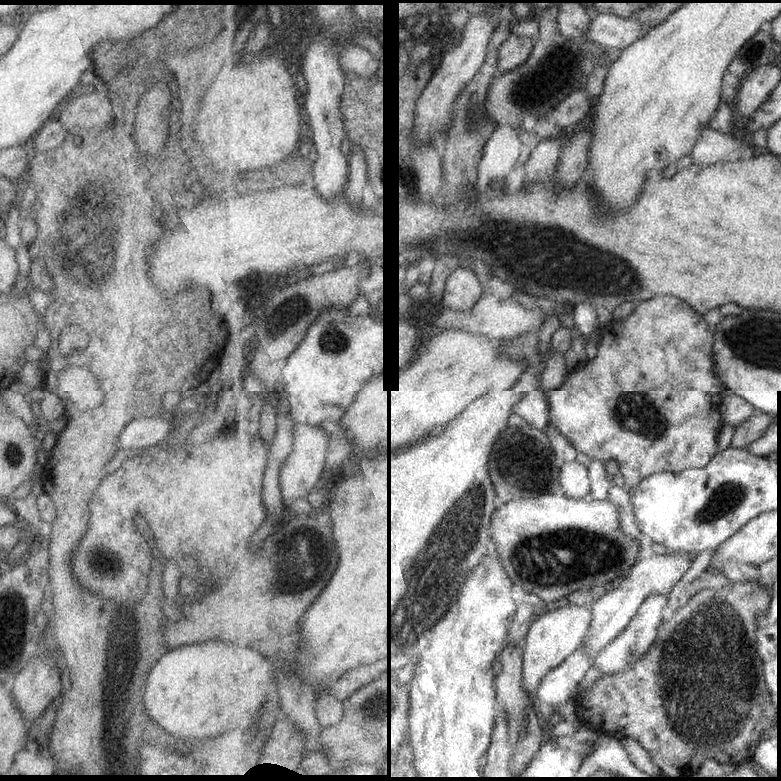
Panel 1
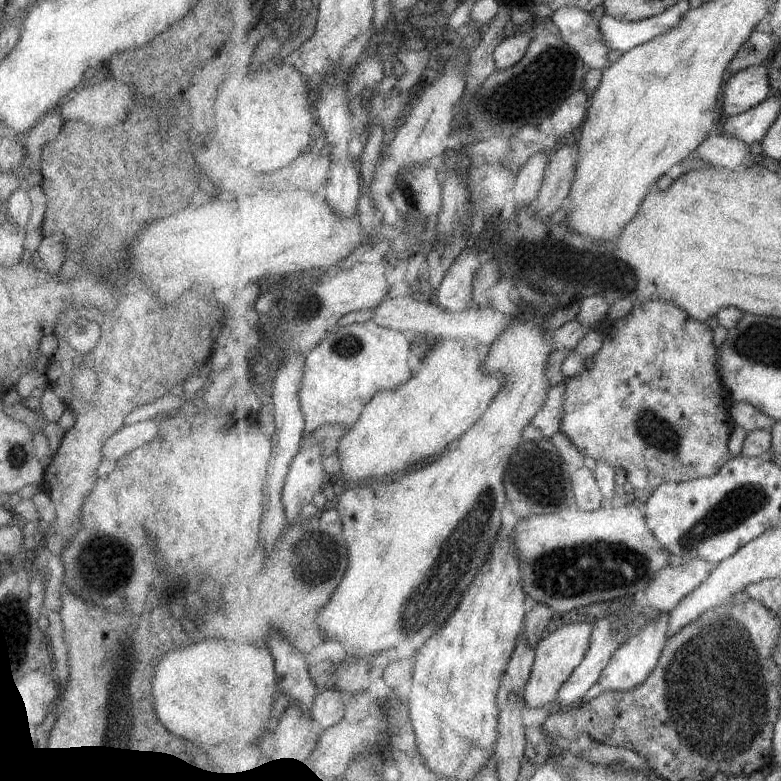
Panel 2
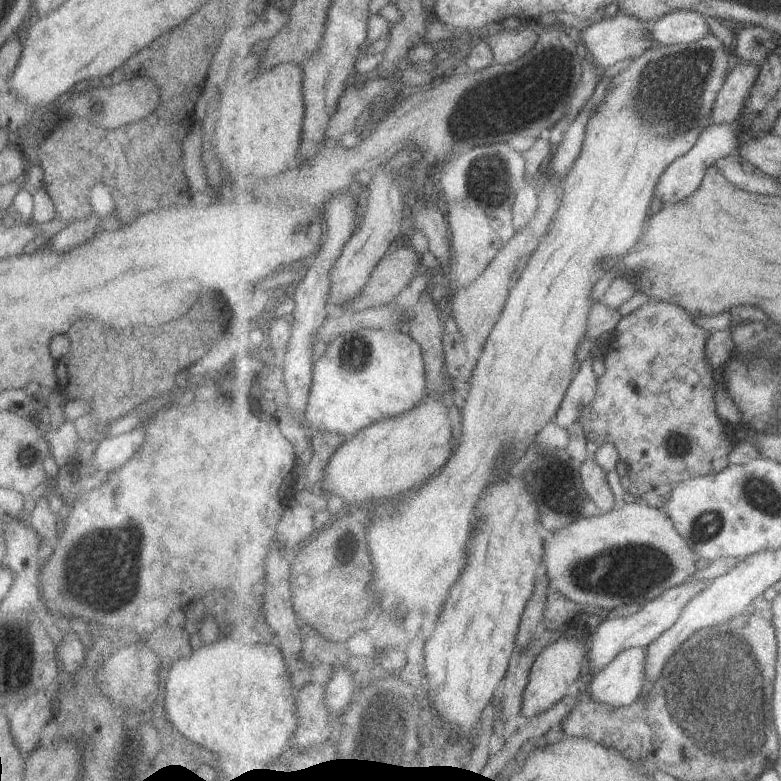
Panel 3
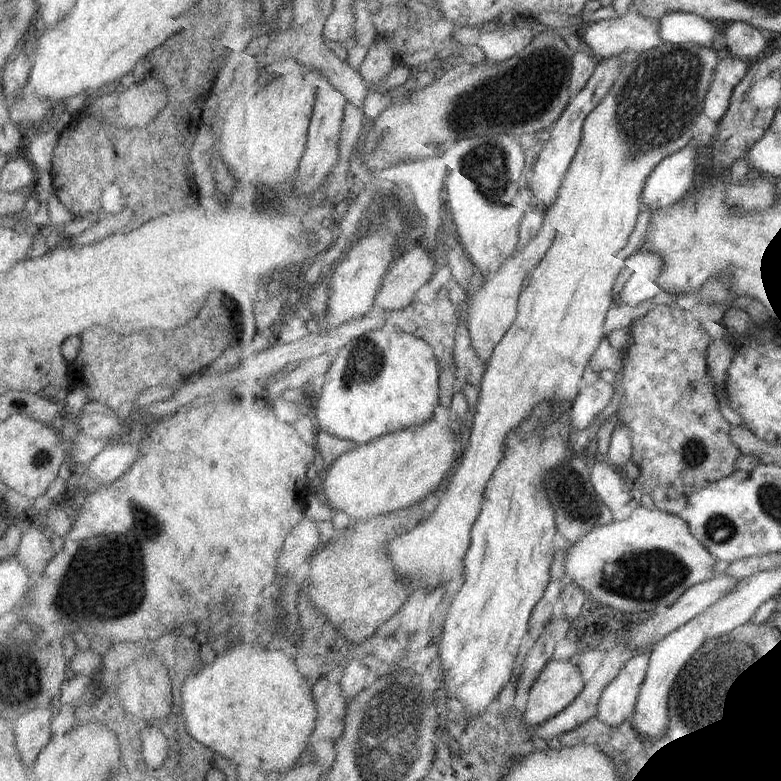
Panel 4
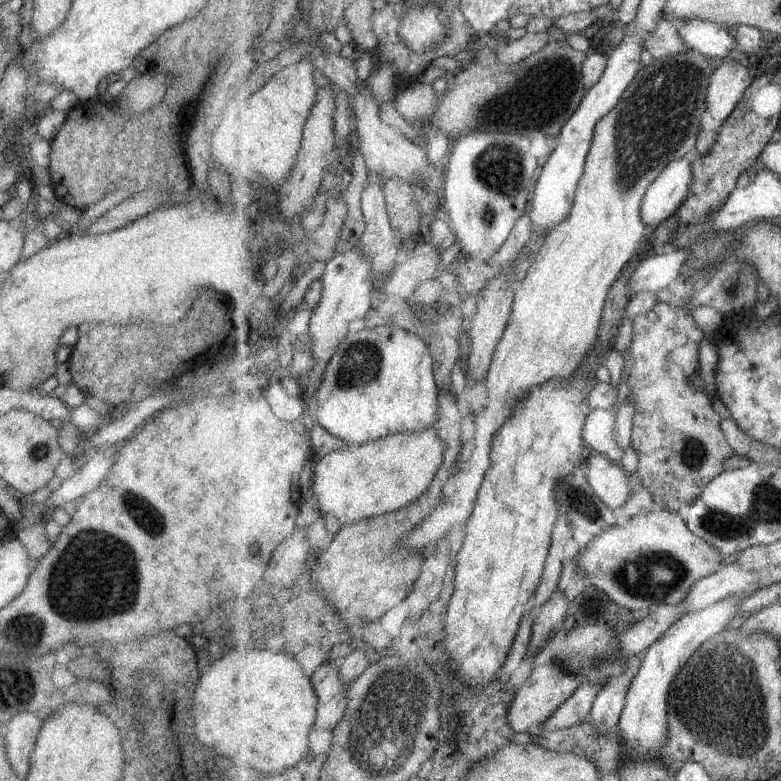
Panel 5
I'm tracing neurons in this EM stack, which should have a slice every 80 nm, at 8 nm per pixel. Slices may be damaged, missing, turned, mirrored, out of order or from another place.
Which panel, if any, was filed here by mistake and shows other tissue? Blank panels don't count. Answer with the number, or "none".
none

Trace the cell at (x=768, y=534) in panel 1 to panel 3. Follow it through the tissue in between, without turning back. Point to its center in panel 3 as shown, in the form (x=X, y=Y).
(x=727, y=597)

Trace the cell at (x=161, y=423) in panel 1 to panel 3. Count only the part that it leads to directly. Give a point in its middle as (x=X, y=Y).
(x=110, y=454)

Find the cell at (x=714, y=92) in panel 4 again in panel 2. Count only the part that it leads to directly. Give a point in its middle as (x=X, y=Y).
(x=750, y=87)

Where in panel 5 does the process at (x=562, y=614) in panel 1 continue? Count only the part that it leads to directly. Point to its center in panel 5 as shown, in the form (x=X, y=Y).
(x=548, y=688)

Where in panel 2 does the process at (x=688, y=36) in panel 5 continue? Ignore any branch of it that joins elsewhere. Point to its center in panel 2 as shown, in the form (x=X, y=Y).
(x=621, y=35)

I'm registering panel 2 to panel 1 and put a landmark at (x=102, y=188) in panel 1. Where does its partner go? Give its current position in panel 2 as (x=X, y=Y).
(x=107, y=177)

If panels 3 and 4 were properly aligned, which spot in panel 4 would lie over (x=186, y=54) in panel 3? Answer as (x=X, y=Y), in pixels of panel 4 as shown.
(x=193, y=58)

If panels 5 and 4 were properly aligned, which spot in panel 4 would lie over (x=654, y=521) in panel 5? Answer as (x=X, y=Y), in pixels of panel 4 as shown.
(x=661, y=525)

